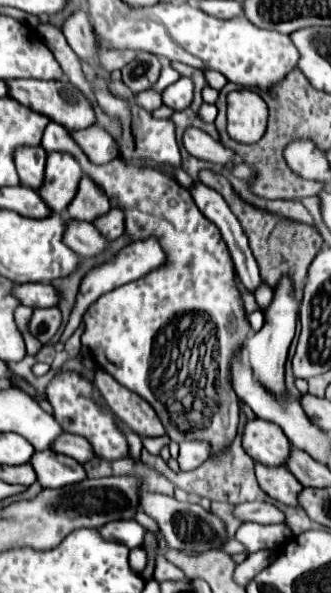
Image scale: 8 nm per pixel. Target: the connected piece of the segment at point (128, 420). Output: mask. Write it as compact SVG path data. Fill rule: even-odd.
M95 371L95 387L107 401L109 409L137 435L141 437L159 437L165 435L165 429L147 401L137 393L119 385L107 371Z

